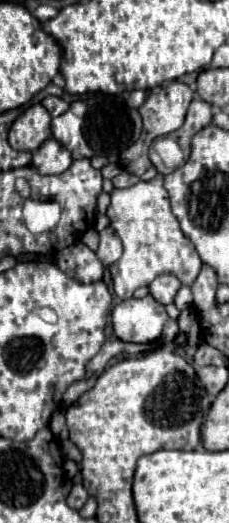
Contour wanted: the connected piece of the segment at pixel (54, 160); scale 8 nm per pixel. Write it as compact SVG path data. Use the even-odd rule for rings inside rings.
M47 139L31 159L31 165L41 173L41 175L59 175L63 173L69 165L73 163L71 153L63 149L55 139Z

